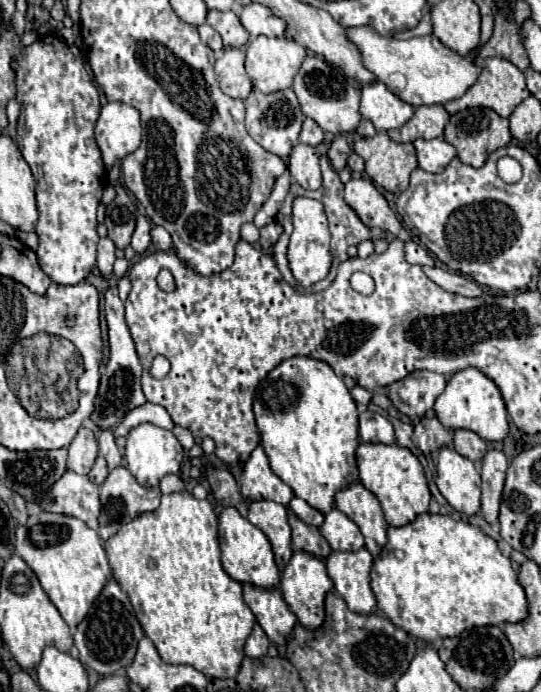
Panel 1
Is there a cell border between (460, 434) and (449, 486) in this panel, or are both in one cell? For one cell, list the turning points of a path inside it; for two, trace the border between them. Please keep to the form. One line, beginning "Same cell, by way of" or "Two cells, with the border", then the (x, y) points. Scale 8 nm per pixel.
Two cells, with the border (452, 446), (454, 446), (455, 451), (459, 455), (463, 455), (463, 457), (479, 465)

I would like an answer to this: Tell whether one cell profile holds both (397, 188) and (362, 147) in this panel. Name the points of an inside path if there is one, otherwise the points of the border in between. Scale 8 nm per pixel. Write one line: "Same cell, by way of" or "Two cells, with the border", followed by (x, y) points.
Same cell, by way of (395, 189), (380, 156)

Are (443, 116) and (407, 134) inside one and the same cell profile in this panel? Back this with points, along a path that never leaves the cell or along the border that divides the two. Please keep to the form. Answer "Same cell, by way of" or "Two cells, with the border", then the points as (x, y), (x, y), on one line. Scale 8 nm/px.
Same cell, by way of (422, 116), (411, 126)

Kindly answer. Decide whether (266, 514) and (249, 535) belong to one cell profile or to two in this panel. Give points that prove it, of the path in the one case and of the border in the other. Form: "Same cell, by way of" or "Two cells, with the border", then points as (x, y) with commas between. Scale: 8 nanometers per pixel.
Two cells, with the border (248, 518), (253, 525), (256, 525), (265, 533), (267, 539), (271, 542), (276, 564), (281, 571)

